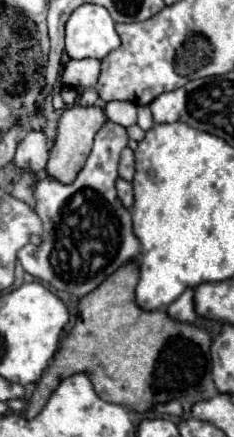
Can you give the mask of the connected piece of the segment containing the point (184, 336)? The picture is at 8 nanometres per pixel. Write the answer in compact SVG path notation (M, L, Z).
M131 259L81 299L73 329L61 341L51 367L37 381L37 391L25 411L27 419L39 415L61 379L75 373L91 375L97 369L99 395L105 401L131 407L139 413L171 399L191 405L201 395L199 391L205 391L211 371L211 335L203 327L171 319L165 309L141 309L135 303L137 271L139 261Z

